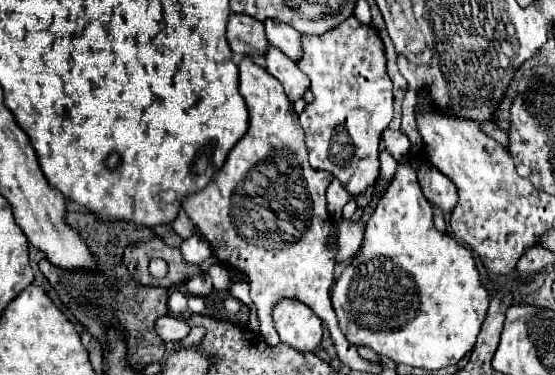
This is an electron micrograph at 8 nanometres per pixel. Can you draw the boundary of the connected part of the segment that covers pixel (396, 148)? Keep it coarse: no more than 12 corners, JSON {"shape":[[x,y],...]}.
{"shape":[[400,130],[382,132],[382,142],[398,162],[406,160],[410,142]]}

